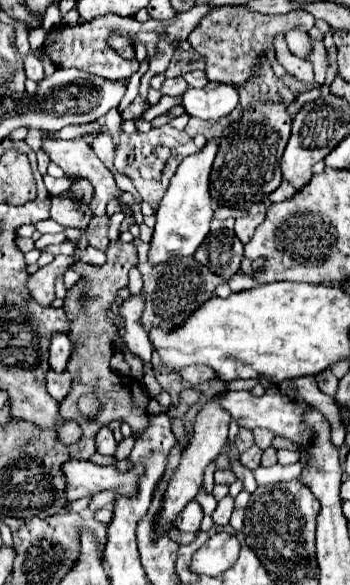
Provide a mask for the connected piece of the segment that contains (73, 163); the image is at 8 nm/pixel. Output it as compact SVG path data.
M45 133L45 137L43 137L43 147L41 147L41 149L47 151L47 155L51 157L51 161L57 163L57 165L65 171L67 177L87 177L87 179L93 183L93 187L95 187L95 197L93 197L93 201L89 203L93 215L99 215L99 217L105 215L107 203L109 203L111 199L119 199L119 197L125 193L125 191L121 191L121 189L117 187L113 173L99 161L99 157L95 155L93 147L91 147L83 137L77 137L77 139L55 139L55 137L51 137L49 133Z

